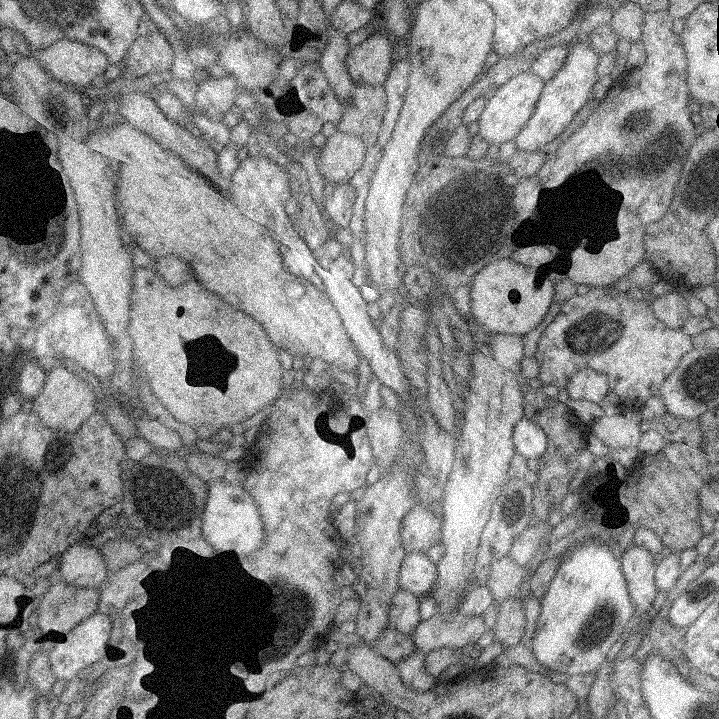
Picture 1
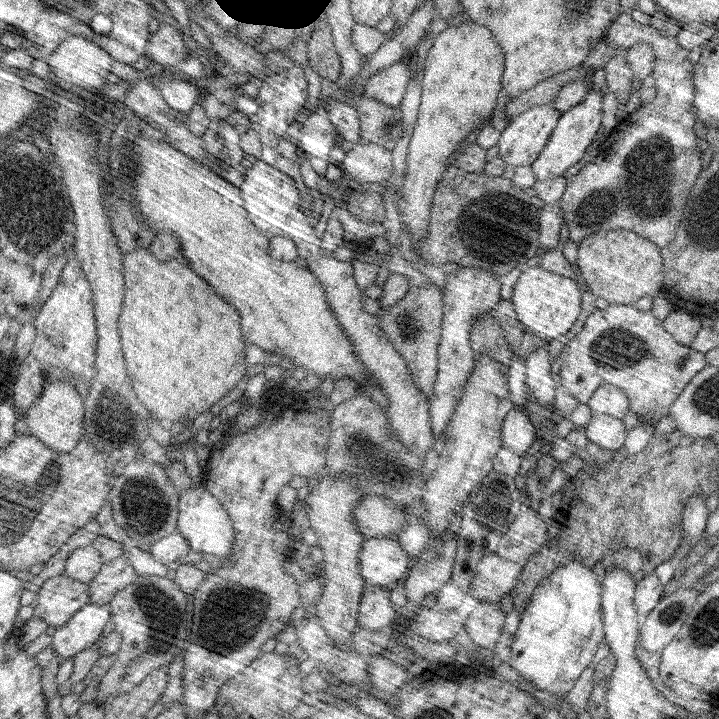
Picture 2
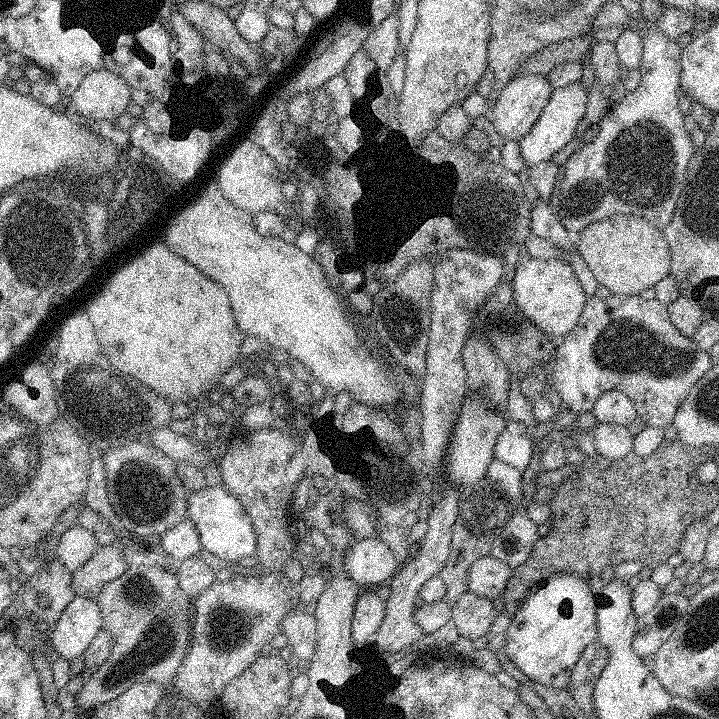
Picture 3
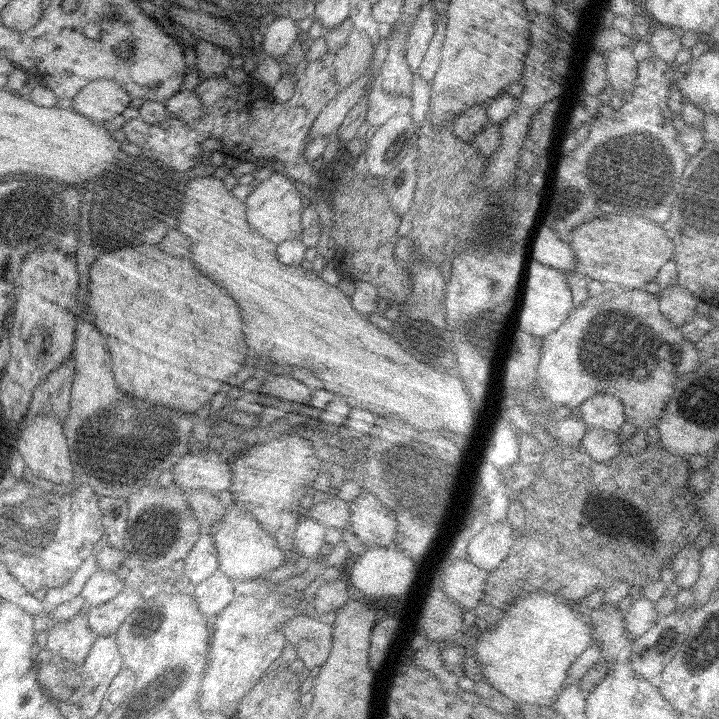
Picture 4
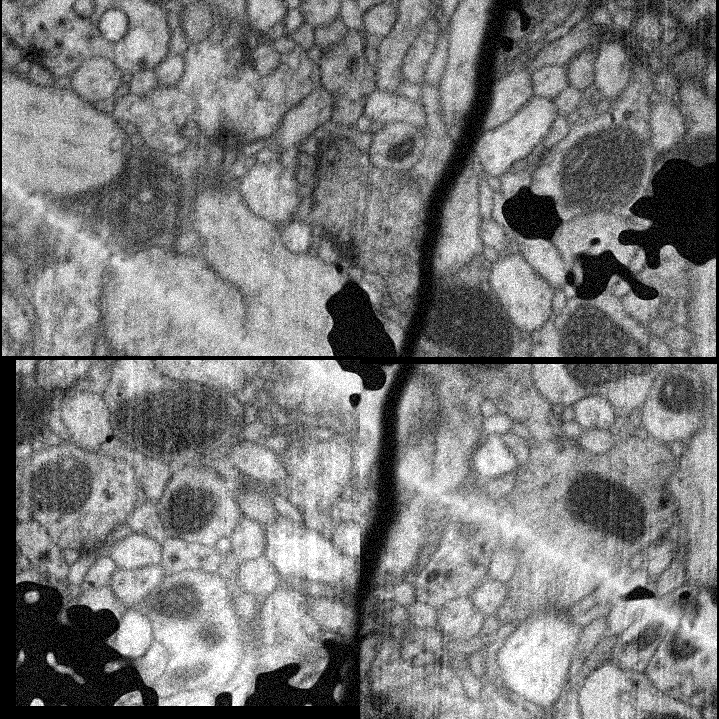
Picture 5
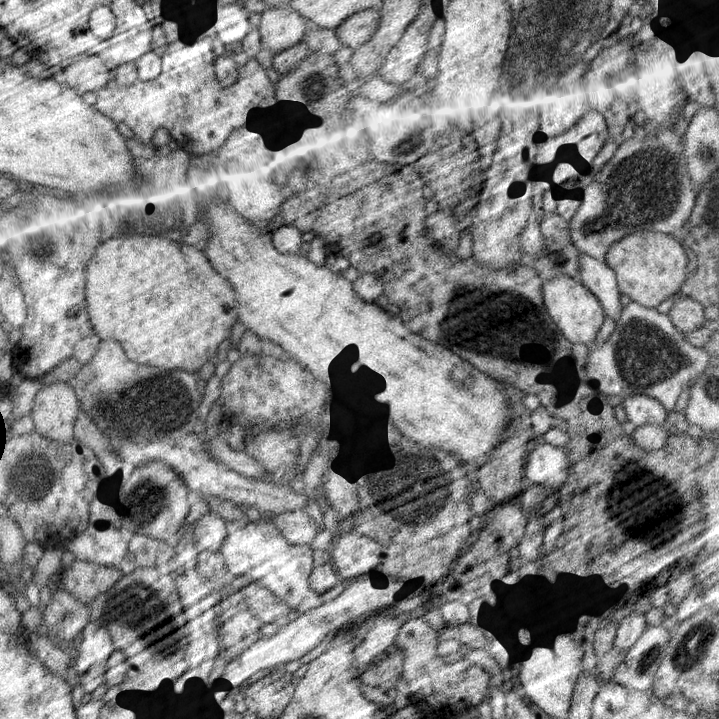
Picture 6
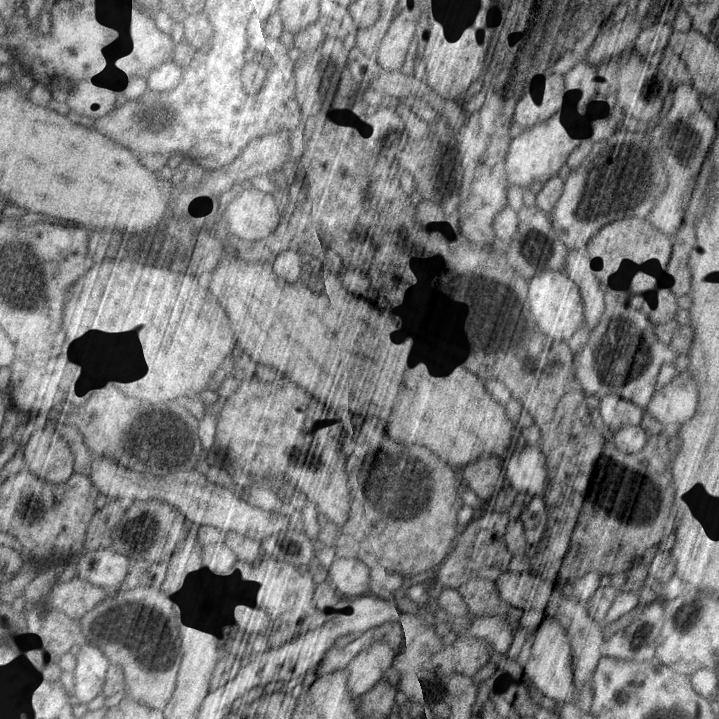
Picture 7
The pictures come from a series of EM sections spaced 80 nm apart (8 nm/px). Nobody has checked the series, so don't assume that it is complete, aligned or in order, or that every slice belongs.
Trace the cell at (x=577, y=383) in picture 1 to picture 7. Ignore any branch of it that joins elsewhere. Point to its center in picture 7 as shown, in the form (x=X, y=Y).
(x=617, y=412)

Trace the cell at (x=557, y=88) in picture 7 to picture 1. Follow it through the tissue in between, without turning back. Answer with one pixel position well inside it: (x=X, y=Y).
(x=505, y=114)

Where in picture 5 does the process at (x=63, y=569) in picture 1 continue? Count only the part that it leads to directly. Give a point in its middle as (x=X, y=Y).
(x=137, y=551)

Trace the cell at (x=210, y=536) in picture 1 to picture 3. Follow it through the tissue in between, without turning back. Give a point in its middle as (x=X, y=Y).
(x=223, y=528)

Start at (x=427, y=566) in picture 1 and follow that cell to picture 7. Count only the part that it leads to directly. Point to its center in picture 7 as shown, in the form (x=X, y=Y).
(x=350, y=577)

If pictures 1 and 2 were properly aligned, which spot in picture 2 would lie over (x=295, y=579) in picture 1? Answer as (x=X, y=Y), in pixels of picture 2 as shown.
(x=253, y=569)

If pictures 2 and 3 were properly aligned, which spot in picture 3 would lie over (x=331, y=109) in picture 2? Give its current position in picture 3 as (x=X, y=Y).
(x=319, y=78)

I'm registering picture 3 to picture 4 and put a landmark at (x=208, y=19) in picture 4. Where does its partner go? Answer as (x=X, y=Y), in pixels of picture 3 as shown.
(x=189, y=0)

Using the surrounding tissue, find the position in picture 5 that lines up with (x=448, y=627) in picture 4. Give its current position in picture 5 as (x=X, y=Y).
(x=470, y=630)

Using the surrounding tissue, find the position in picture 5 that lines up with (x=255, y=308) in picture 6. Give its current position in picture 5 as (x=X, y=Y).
(x=260, y=317)

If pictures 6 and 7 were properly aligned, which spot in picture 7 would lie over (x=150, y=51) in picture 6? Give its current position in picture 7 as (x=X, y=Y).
(x=167, y=68)

